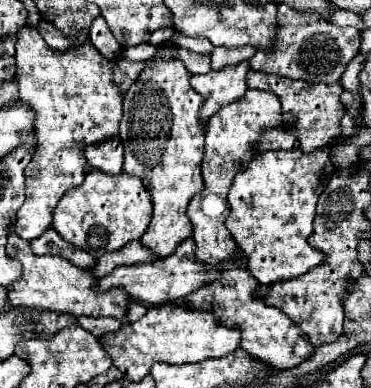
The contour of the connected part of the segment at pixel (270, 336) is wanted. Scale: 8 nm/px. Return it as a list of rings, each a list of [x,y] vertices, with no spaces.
[[[226,263],[222,269],[224,269],[222,279],[200,287],[198,291],[186,297],[188,307],[198,311],[214,311],[226,327],[242,329],[240,347],[246,349],[252,357],[276,369],[292,369],[306,361],[308,357],[312,357],[314,345],[306,339],[306,335],[302,335],[300,327],[294,327],[294,323],[290,323],[290,317],[282,315],[278,307],[270,307],[260,299],[252,297],[254,289],[258,287],[258,281],[250,275],[250,271],[246,271],[246,267]]]

